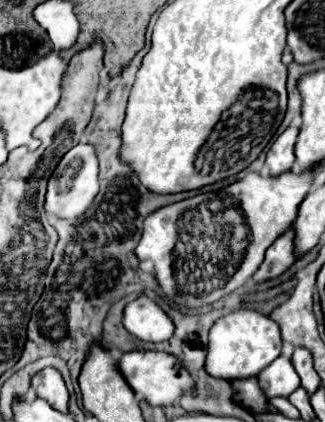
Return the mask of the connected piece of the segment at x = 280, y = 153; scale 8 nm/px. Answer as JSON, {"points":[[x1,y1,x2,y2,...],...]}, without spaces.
{"points":[[287,128,273,142,273,146,269,148,265,166,267,166,267,172,271,176,281,176,283,172,293,170,293,164,295,164,295,152,293,152,293,148,295,148,295,142,297,142,297,134,299,134,297,128]]}

